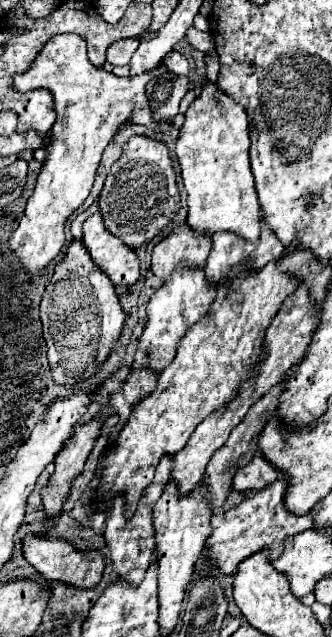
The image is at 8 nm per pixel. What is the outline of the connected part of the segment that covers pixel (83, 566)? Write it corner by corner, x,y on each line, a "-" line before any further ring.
24,536
24,558
36,568
36,572
48,582
64,582
74,588
96,588
104,574
104,558
100,552
78,552
62,538
36,538

